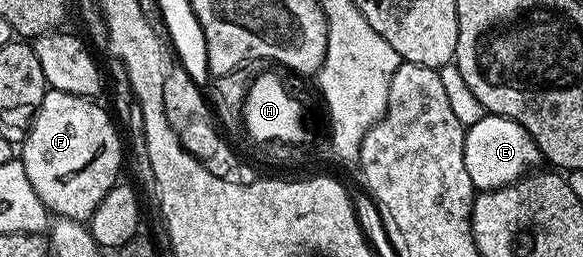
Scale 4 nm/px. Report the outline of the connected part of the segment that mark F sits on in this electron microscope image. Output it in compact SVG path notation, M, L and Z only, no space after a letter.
M49 88L35 107L25 140L19 146L19 160L27 168L27 180L31 180L35 196L52 215L85 222L99 208L103 196L118 185L121 138L116 124L99 103Z

